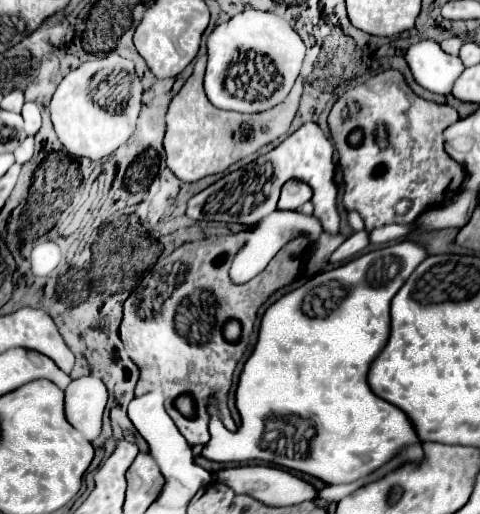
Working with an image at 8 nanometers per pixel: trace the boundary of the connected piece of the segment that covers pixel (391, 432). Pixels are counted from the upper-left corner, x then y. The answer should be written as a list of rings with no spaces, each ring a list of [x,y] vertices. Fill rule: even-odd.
[[[399,241],[395,245],[361,255],[337,269],[321,271],[303,287],[287,293],[265,311],[257,345],[241,371],[237,387],[237,409],[241,413],[237,441],[241,441],[241,449],[229,449],[229,453],[221,453],[221,463],[225,457],[229,457],[229,463],[267,461],[307,473],[327,485],[337,485],[351,483],[373,473],[393,459],[403,447],[419,443],[409,417],[399,407],[383,401],[369,389],[367,371],[389,339],[389,303],[393,295],[425,257],[425,249],[415,241]],[[291,415],[299,417],[299,431],[289,431]],[[293,433],[299,437],[299,457],[293,457]]]

